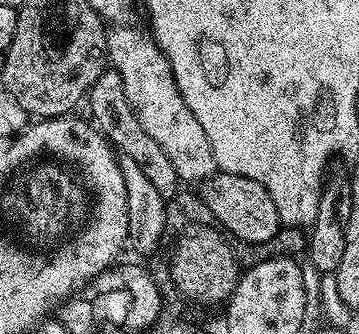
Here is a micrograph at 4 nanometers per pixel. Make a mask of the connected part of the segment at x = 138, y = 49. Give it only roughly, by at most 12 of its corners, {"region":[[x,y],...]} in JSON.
{"region":[[120,25],[110,65],[180,183],[217,173],[201,120],[150,33]]}

